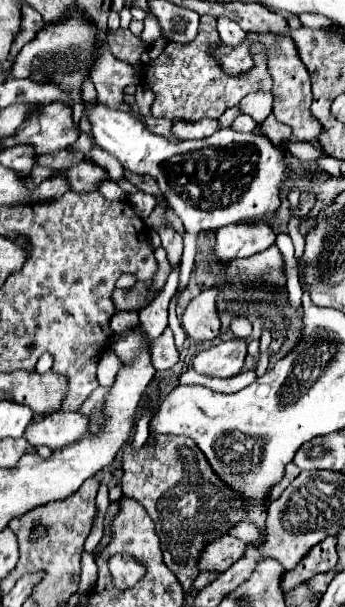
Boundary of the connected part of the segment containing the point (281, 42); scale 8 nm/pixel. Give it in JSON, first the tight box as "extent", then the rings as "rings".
{"extent":[250,32,322,142],"rings":[[[250,32],[252,40],[260,40],[266,44],[270,52],[268,60],[268,72],[274,80],[272,84],[272,94],[274,94],[274,116],[278,122],[288,124],[292,128],[292,134],[298,140],[310,142],[322,134],[320,122],[310,114],[310,102],[312,102],[311,78],[298,56],[298,50],[295,43],[290,40],[290,36],[274,36],[274,32],[264,32],[264,34],[254,34]]]}

